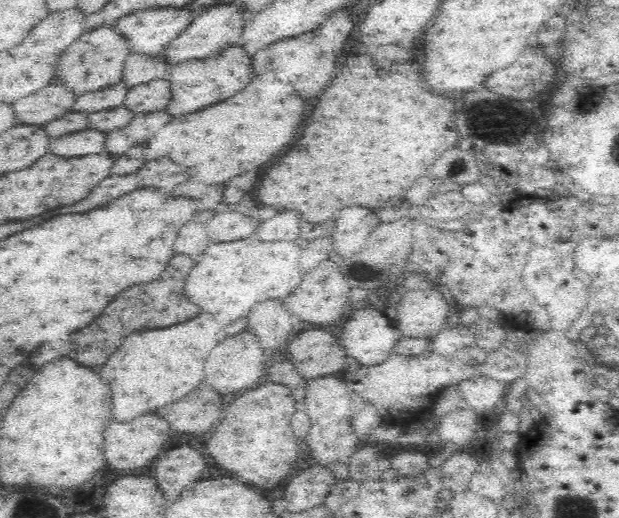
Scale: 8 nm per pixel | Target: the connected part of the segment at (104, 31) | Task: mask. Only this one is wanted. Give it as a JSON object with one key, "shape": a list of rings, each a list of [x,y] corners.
{"shape":[[[109,26],[97,28],[93,32],[83,34],[63,52],[63,56],[59,58],[57,76],[77,97],[89,92],[99,92],[122,81],[123,66],[128,55],[127,42],[121,38],[118,31]]]}

